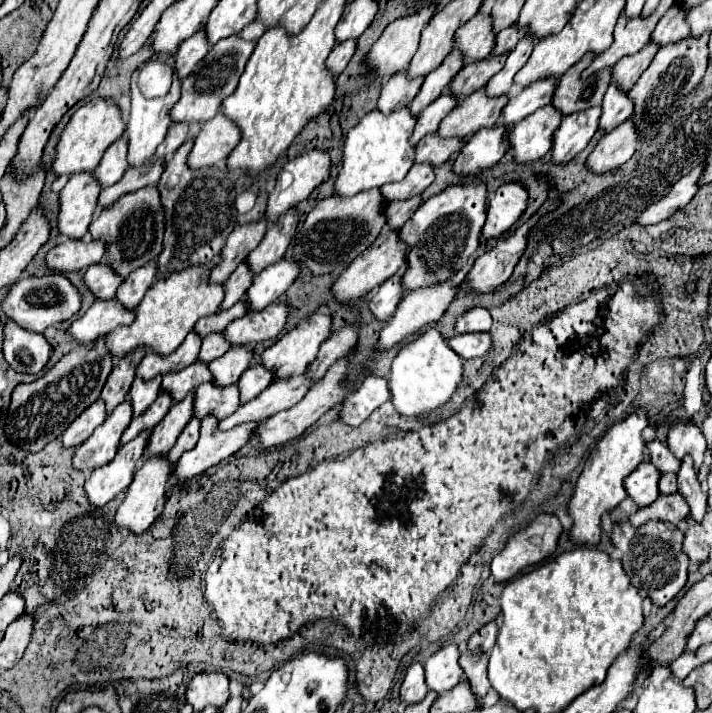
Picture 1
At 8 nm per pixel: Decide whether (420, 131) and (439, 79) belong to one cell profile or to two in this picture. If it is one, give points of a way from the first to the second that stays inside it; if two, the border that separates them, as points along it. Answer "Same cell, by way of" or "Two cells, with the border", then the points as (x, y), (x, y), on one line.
Two cells, with the border (418, 116), (425, 107), (436, 101), (437, 97), (440, 97), (448, 89)

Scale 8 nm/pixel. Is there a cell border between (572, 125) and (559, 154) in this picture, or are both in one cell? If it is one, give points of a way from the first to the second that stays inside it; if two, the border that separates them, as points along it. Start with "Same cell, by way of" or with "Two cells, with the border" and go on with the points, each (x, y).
Same cell, by way of (559, 153)

